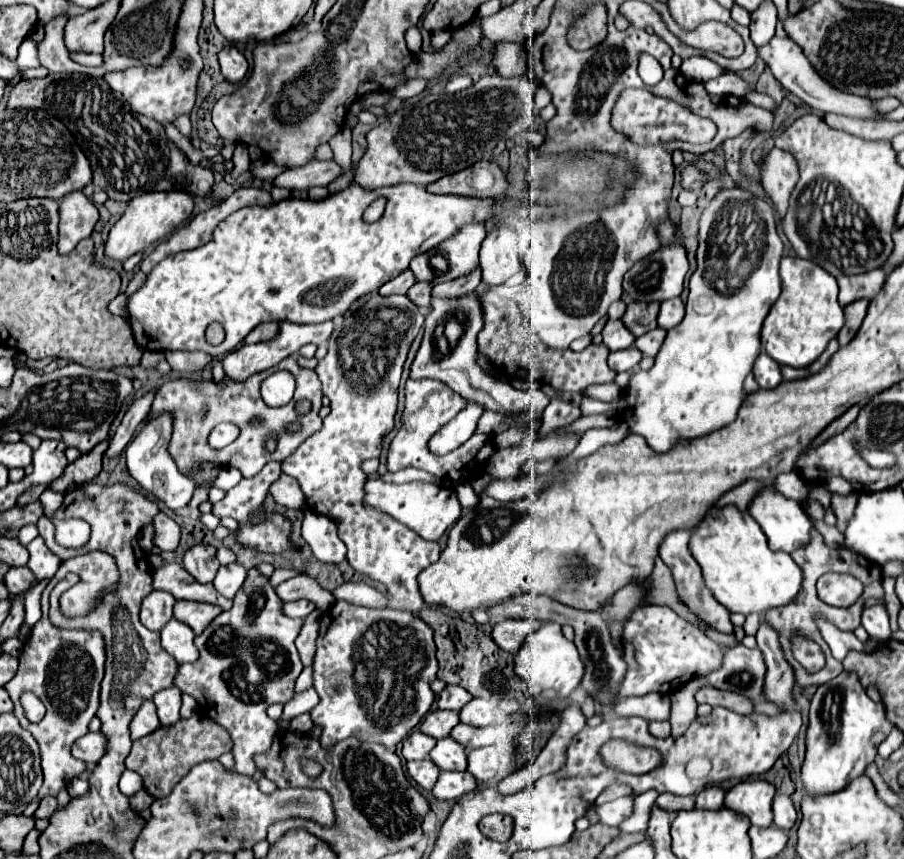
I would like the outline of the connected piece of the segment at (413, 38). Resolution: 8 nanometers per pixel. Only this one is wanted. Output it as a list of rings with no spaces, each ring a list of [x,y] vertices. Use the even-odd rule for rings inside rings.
[[[412,26],[412,28],[406,30],[406,46],[408,46],[408,50],[412,54],[418,54],[422,50],[422,36],[420,36],[420,32],[418,32],[416,26]]]

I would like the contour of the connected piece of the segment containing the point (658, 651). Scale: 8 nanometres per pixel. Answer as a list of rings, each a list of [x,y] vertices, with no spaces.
[[[646,606],[636,610],[632,618],[624,622],[622,652],[627,670],[616,692],[618,696],[644,696],[650,692],[672,694],[692,678],[716,670],[722,660],[722,648],[668,606]]]

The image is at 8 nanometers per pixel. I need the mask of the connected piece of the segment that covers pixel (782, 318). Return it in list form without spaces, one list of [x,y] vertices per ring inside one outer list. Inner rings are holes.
[[[784,256],[780,260],[780,276],[782,276],[782,294],[772,304],[764,320],[762,326],[764,352],[758,356],[758,362],[754,364],[752,370],[760,388],[776,388],[782,382],[780,364],[792,368],[810,366],[810,362],[814,362],[826,350],[828,342],[838,336],[838,332],[846,322],[844,310],[838,304],[836,278],[826,274],[826,270],[814,266],[810,260]]]

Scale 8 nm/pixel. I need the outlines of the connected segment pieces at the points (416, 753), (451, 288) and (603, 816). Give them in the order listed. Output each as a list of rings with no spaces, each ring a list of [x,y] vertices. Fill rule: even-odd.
[[[412,730],[412,732],[408,734],[408,738],[404,740],[402,754],[404,754],[406,760],[424,760],[424,758],[428,758],[430,750],[434,748],[434,744],[436,744],[434,738],[426,736],[426,734],[420,732],[420,730]]]
[[[478,270],[474,274],[468,274],[466,278],[456,278],[454,282],[444,282],[432,288],[432,298],[462,298],[472,294],[480,286],[478,282]]]
[[[634,794],[626,796],[626,798],[612,800],[612,802],[606,802],[602,806],[596,806],[598,820],[606,826],[620,826],[622,820],[628,818],[630,812],[632,812],[632,800],[634,800]]]

